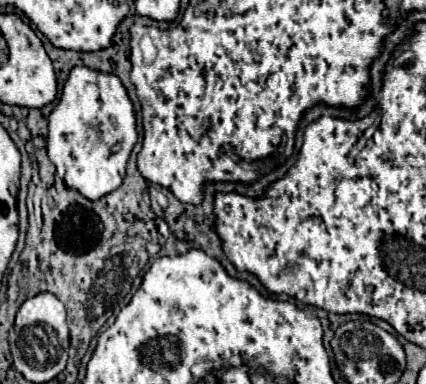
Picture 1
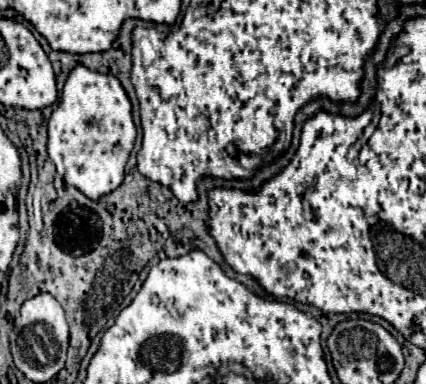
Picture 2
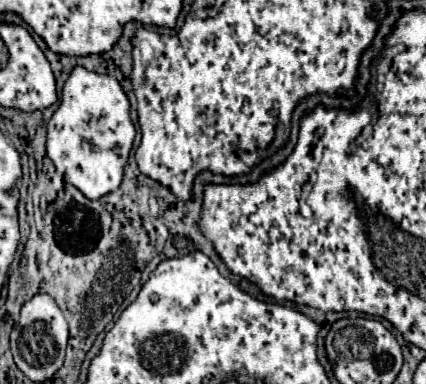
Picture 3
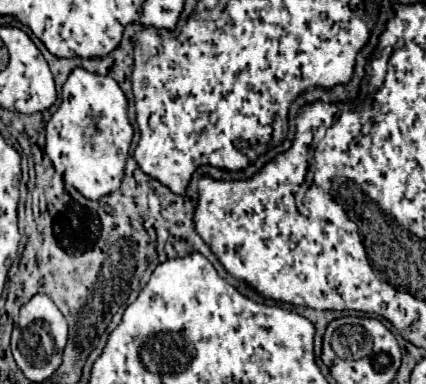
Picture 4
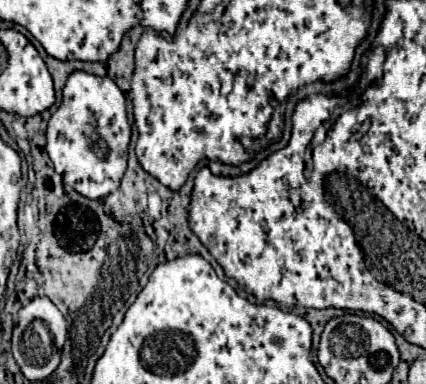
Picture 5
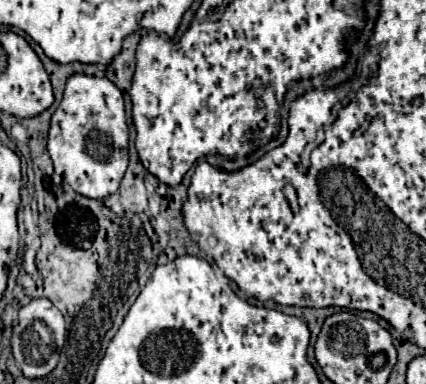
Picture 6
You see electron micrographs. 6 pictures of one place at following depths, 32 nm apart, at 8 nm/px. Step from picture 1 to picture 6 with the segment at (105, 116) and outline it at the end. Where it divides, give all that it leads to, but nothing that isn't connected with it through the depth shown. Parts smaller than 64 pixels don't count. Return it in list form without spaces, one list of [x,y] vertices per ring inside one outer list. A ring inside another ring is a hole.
[[[88,74],[70,76],[64,98],[50,120],[48,154],[54,168],[62,168],[64,182],[86,198],[102,200],[114,194],[128,166],[128,124],[124,96],[108,78]]]

